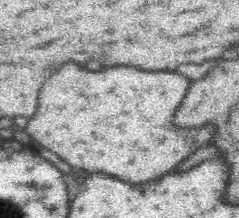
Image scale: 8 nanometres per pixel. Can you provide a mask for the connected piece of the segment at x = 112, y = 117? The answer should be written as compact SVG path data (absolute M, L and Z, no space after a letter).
M68 61L42 87L38 113L30 119L26 131L34 141L58 153L72 167L92 173L104 171L122 181L144 183L170 173L198 147L208 146L216 133L212 124L186 128L184 131L174 125L174 115L188 93L188 87L190 79L178 73L150 73L134 67L110 67L96 73L84 73L84 67L80 67L76 61Z

